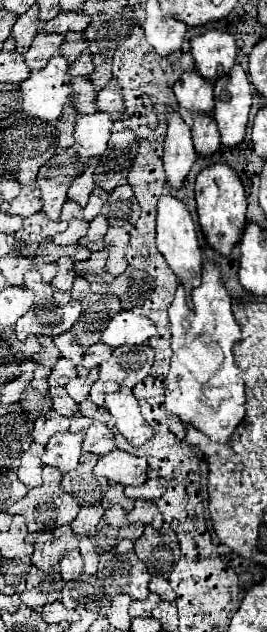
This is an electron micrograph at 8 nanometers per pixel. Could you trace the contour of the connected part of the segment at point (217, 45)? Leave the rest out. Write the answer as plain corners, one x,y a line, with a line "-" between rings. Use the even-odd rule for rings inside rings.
211,28
191,38
191,54
197,64
197,72
207,80
215,80
231,70
237,58
237,46
229,32

